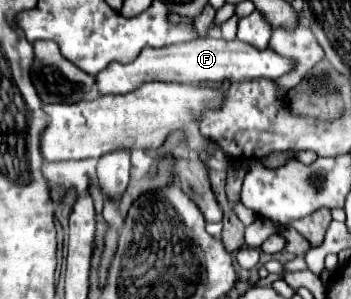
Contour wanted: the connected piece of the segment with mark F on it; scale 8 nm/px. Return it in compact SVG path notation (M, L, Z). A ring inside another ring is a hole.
M196 38L188 44L172 44L164 48L144 48L136 60L128 64L112 62L108 68L104 68L98 76L98 92L100 94L126 94L136 90L140 84L146 84L148 80L164 80L174 84L198 84L202 80L220 80L228 78L230 82L240 80L252 80L252 78L268 78L274 80L282 74L286 74L290 68L294 68L294 62L266 50L256 50L250 44L244 44L240 40L226 42L222 38Z

